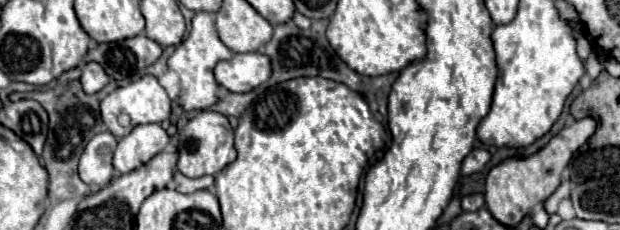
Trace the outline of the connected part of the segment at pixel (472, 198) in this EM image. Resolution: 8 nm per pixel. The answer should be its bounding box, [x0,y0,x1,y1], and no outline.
[462,193,484,211]

